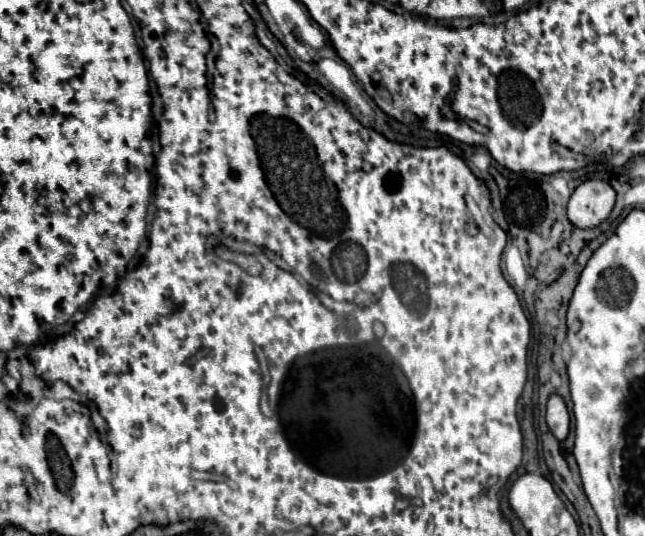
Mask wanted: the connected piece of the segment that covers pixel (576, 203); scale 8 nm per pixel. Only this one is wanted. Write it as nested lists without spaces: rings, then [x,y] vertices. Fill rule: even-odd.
[[[602,180],[582,182],[568,202],[568,220],[576,228],[596,228],[602,224],[614,208],[616,192]]]

